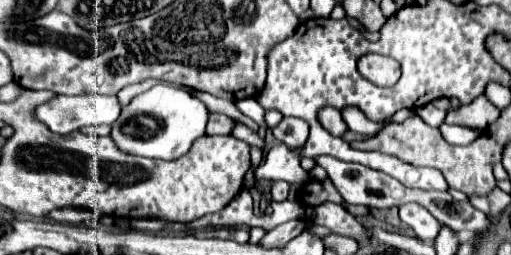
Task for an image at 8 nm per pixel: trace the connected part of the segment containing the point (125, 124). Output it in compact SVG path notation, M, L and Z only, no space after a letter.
M158 84L148 92L132 98L132 102L124 106L124 112L120 114L116 124L112 124L110 136L122 152L146 158L172 160L184 156L192 148L194 140L206 136L208 116L210 110L192 92Z

